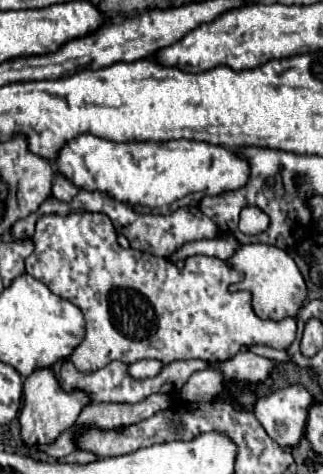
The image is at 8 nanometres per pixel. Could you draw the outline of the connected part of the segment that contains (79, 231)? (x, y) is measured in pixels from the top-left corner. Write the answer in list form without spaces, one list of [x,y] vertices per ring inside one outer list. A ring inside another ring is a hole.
[[[69,213],[65,217],[61,215],[41,215],[39,221],[37,221],[37,229],[35,229],[35,235],[31,237],[35,249],[33,253],[27,257],[25,261],[25,267],[27,267],[27,273],[31,277],[35,277],[37,281],[45,283],[55,295],[71,301],[73,305],[77,305],[85,317],[85,337],[83,337],[83,343],[77,345],[77,349],[73,349],[69,361],[75,365],[77,371],[81,373],[93,373],[101,367],[105,367],[109,361],[123,361],[123,363],[135,363],[135,361],[141,361],[141,359],[157,359],[161,361],[163,365],[169,365],[171,361],[177,361],[177,359],[203,359],[203,361],[225,361],[233,355],[237,355],[241,351],[241,347],[251,347],[251,345],[267,345],[267,347],[273,347],[273,349],[287,349],[293,339],[295,339],[295,331],[297,331],[297,325],[295,325],[295,319],[287,317],[285,321],[263,321],[259,319],[255,313],[253,313],[253,307],[251,307],[251,293],[247,291],[241,291],[241,293],[229,293],[227,287],[231,283],[237,283],[241,279],[241,275],[231,269],[225,261],[217,259],[217,257],[205,257],[205,255],[195,255],[195,257],[189,257],[185,259],[185,267],[183,269],[177,269],[175,263],[171,263],[169,259],[165,257],[155,257],[151,253],[145,253],[145,251],[135,251],[135,249],[123,249],[119,243],[117,243],[117,233],[113,229],[113,223],[109,221],[109,217],[105,217],[103,213]]]

